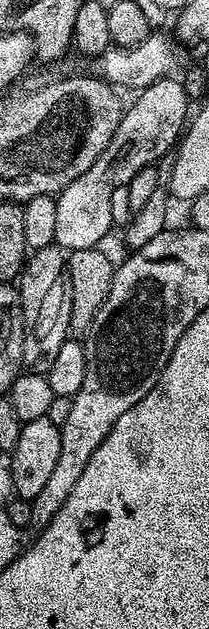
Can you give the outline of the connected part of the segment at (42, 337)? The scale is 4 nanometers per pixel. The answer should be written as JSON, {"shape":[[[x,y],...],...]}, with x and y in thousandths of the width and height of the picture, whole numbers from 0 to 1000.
{"shape":[[[833,121],[775,122],[770,127],[742,129],[713,138],[660,143],[660,154],[636,167],[617,167],[593,175],[593,183],[569,191],[560,208],[541,211],[541,219],[522,224],[522,232],[502,234],[502,238],[464,250],[459,259],[445,259],[440,266],[426,266],[426,270],[407,272],[402,278],[378,278],[349,291],[330,291],[330,297],[311,299],[268,312],[273,320],[273,337],[268,337],[268,372],[263,385],[268,388],[215,393],[211,396],[163,397],[134,407],[100,439],[81,447],[81,458],[91,461],[91,474],[100,475],[100,488],[110,490],[110,512],[120,514],[120,552],[110,553],[115,569],[148,571],[148,568],[206,568],[206,576],[196,577],[211,588],[234,583],[254,583],[254,571],[273,571],[273,558],[292,558],[292,552],[311,544],[330,541],[330,531],[340,528],[340,467],[330,464],[330,437],[321,436],[321,402],[306,397],[282,397],[292,391],[311,393],[306,396],[344,394],[459,394],[522,370],[541,358],[541,345],[550,342],[541,335],[541,310],[550,302],[584,302],[622,291],[627,285],[684,270],[684,267],[713,267],[737,264],[751,256],[770,253],[780,246],[799,242],[833,238],[842,235],[847,226],[861,223],[866,213],[880,210],[885,200],[904,192],[904,178],[895,180],[895,141],[871,135],[866,130],[837,129]]]}

